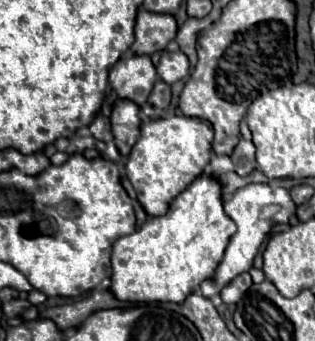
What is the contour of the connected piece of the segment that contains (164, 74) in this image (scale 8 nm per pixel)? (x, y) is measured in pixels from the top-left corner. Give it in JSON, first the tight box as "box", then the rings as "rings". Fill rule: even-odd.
{"box":[156,50,188,84],"rings":[[[164,50],[156,70],[158,70],[158,76],[166,84],[174,84],[188,74],[188,58],[182,52],[166,52]]]}

